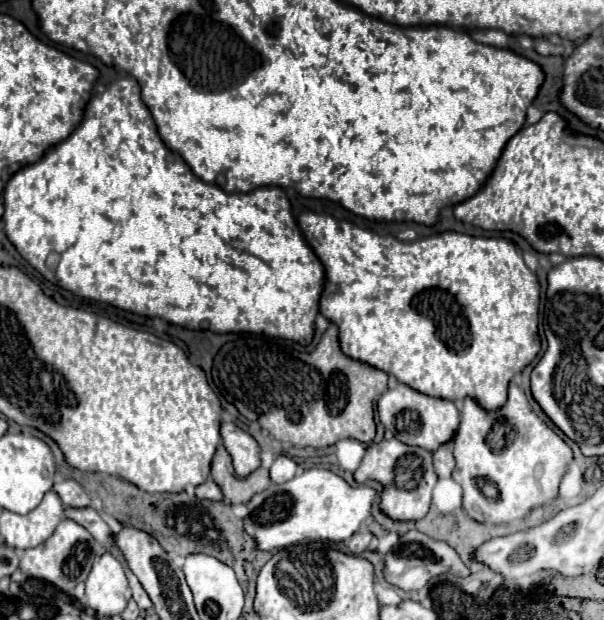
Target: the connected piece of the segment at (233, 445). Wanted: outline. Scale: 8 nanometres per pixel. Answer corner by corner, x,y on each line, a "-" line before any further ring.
222,423
222,439
224,447
232,455
238,477
248,477
260,467
260,447
250,433
242,431
232,423

